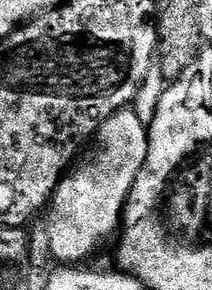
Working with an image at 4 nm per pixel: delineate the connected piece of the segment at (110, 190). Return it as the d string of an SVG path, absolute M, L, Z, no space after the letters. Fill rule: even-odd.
M133 111L117 112L101 126L92 145L93 157L82 168L74 167L53 192L47 208L50 250L52 259L62 265L85 262L104 240L112 241L122 227L125 205L149 154L149 129Z

